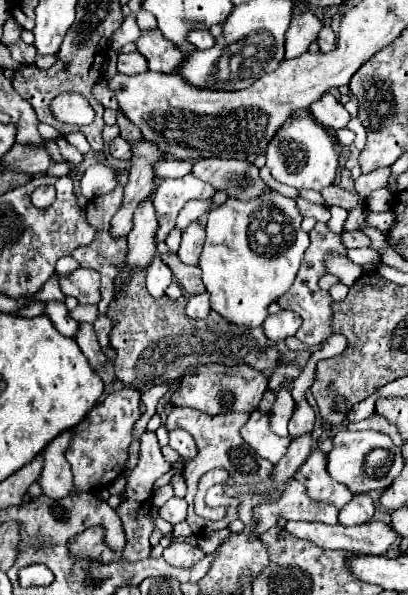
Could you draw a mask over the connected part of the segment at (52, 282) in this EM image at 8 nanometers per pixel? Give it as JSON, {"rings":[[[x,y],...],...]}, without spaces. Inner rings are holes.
{"rings":[[[52,276],[52,278],[44,284],[44,288],[42,288],[32,300],[40,300],[40,302],[48,302],[48,300],[64,300],[64,294],[62,294],[62,290],[60,290],[60,284],[58,284],[56,278]]]}

